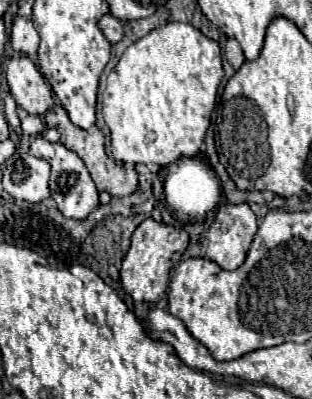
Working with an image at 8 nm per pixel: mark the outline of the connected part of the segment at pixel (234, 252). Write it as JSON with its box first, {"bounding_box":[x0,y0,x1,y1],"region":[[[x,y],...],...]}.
{"bounding_box":[207,204,257,270],"region":[[[225,204],[207,230],[207,258],[223,270],[237,270],[257,232],[257,218],[249,204]]]}

